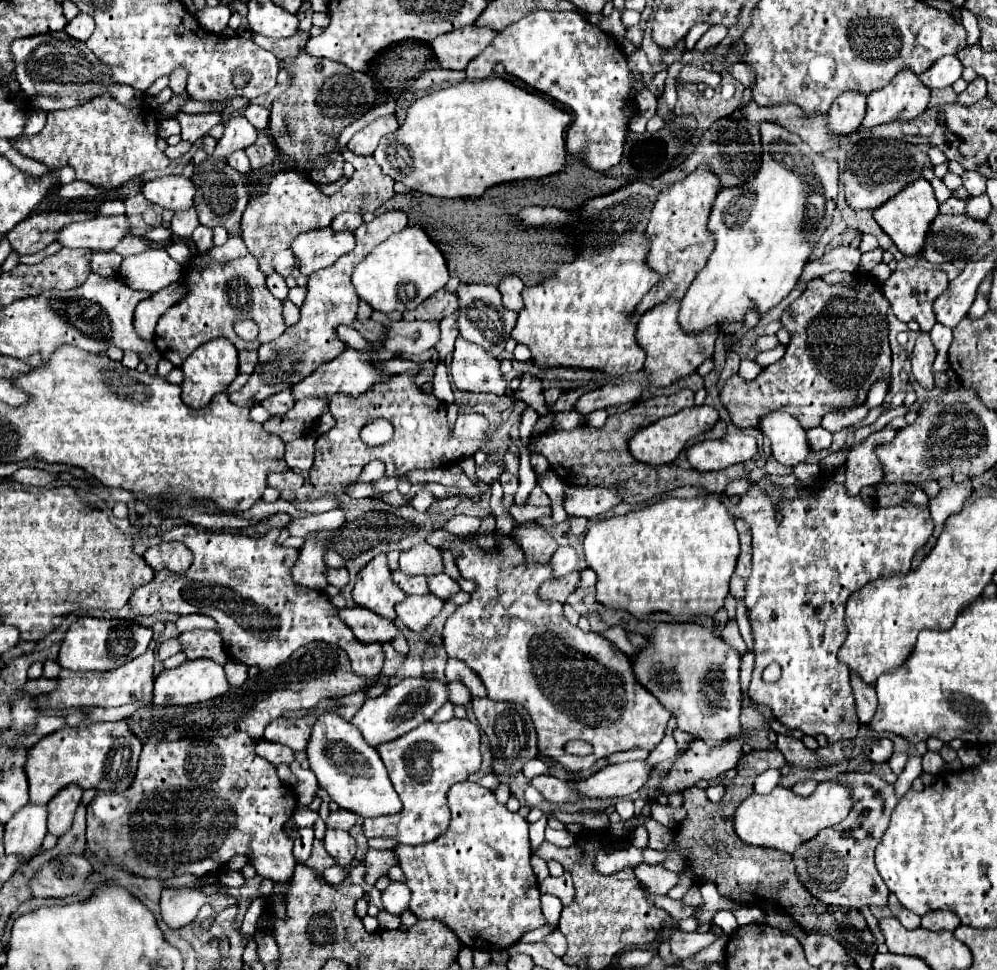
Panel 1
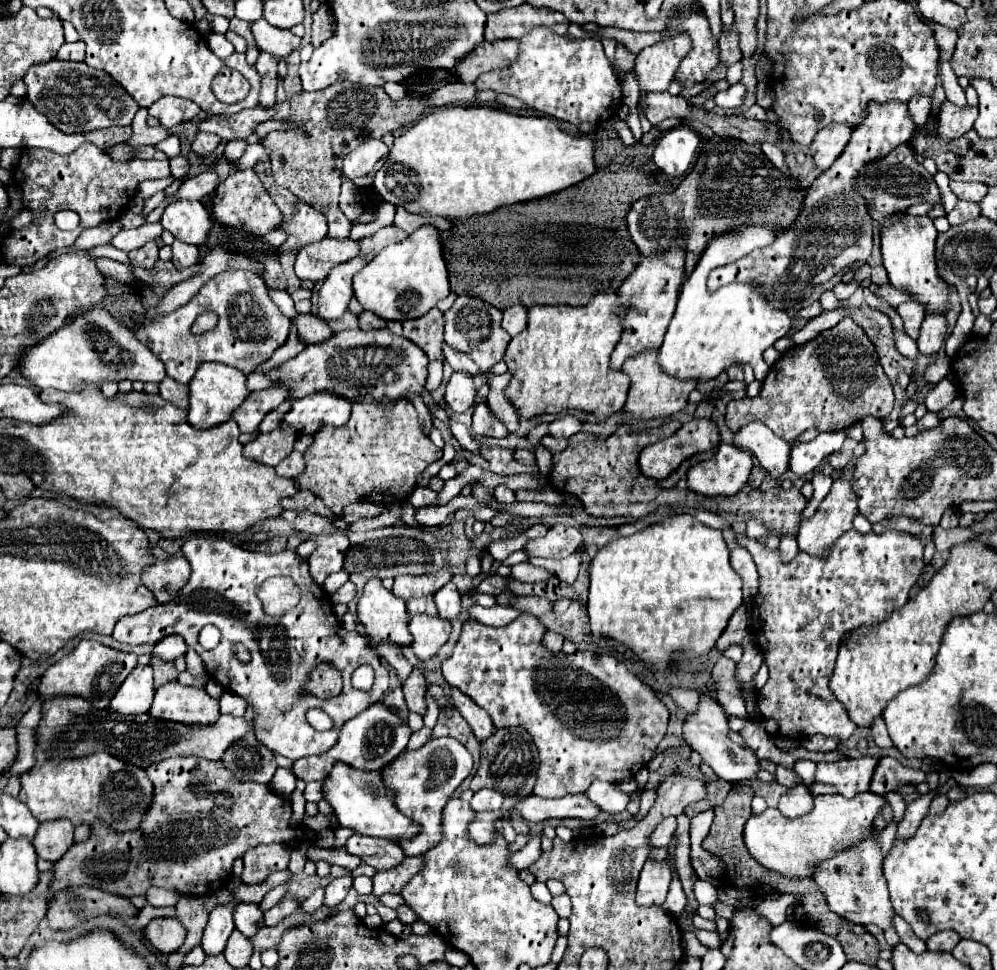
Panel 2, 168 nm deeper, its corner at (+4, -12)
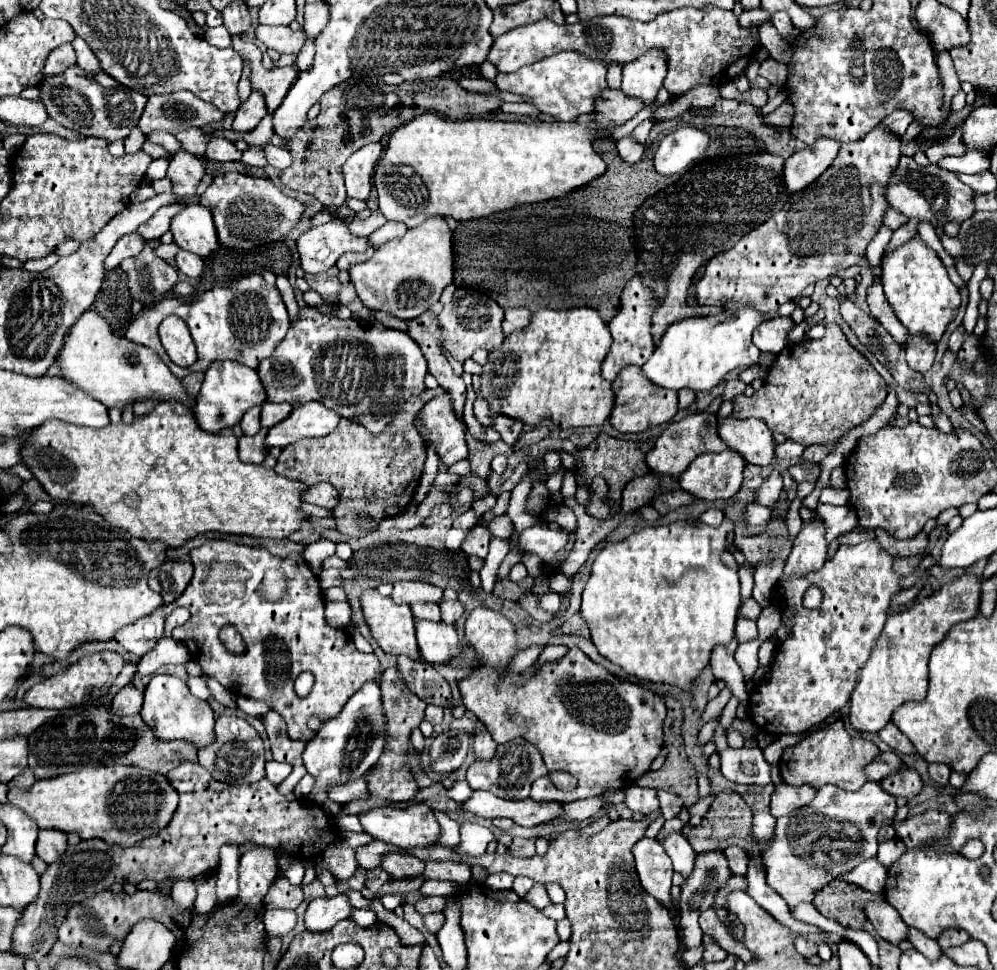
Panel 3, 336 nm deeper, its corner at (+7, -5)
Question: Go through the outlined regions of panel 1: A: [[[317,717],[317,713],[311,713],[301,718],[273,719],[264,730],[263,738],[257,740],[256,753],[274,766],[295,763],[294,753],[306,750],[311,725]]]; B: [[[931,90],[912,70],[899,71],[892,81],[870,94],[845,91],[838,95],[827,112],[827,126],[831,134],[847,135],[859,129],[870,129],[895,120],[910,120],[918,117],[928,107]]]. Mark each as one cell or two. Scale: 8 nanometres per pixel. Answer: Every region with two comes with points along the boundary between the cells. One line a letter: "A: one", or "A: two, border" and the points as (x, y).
A: two, border (263, 738), (288, 746), (294, 752)
B: two, border (867, 96), (865, 115), (860, 128)

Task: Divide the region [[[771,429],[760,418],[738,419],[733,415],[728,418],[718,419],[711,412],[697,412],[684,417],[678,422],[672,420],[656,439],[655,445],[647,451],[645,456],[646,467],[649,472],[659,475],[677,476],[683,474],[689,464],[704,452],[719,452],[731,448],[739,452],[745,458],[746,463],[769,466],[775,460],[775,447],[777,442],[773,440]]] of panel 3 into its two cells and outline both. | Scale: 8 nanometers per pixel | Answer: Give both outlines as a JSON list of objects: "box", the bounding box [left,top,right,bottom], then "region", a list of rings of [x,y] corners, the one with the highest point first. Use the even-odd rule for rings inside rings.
[{"box":[645,412,728,476],"region":[[[697,412],[684,417],[678,422],[672,420],[656,439],[655,445],[647,451],[645,456],[646,467],[649,472],[659,475],[677,476],[683,474],[689,464],[704,452],[719,452],[728,446],[721,440],[718,433],[718,416],[711,412]]]},{"box":[718,415,775,466],"region":[[[733,415],[718,419],[718,433],[721,440],[739,452],[746,463],[769,466],[775,460],[775,447],[771,429],[760,418],[738,419]]]}]

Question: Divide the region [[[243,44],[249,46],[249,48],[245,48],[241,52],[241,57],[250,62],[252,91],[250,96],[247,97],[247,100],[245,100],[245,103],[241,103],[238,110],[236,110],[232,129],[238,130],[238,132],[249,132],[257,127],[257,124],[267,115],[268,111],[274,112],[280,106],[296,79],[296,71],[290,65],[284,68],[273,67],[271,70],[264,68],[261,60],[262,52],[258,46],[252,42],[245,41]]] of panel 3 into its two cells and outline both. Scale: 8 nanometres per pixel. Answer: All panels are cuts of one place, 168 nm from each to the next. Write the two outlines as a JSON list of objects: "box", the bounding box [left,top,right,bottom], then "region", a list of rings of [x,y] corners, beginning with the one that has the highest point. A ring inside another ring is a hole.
[{"box":[241,42,296,112],"region":[[[243,42],[245,48],[241,57],[249,60],[251,68],[252,89],[257,89],[265,95],[267,110],[274,112],[285,99],[286,94],[296,79],[296,71],[291,66],[273,67],[271,70],[263,67],[262,52],[252,42]]]},{"box":[232,89,267,132],"region":[[[252,89],[245,103],[241,103],[236,110],[232,129],[238,130],[238,132],[249,132],[257,127],[260,120],[267,115],[267,112],[265,95],[257,89]]]}]

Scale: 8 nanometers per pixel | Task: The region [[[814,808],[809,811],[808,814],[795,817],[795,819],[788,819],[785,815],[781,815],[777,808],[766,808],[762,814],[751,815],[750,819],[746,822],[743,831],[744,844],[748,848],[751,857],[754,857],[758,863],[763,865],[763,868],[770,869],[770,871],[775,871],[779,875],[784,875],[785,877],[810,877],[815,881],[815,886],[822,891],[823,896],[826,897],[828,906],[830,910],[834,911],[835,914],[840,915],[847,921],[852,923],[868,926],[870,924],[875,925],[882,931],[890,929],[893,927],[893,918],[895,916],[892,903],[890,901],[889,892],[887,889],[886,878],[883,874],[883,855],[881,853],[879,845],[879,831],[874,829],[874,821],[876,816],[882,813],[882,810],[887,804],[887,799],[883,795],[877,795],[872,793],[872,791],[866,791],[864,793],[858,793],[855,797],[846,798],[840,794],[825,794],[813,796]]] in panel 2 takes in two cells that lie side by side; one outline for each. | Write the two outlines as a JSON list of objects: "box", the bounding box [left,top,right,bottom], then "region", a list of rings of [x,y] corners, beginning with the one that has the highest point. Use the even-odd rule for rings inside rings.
[{"box":[743,791,887,877],"region":[[[872,791],[846,798],[840,794],[813,796],[814,808],[808,814],[788,819],[777,808],[766,808],[762,814],[751,815],[743,831],[744,844],[751,857],[763,868],[785,877],[810,877],[823,860],[874,836],[874,821],[887,804],[883,795]]]},{"box":[811,829,895,931],"region":[[[874,829],[873,838],[861,841],[857,847],[847,848],[847,850],[837,853],[834,858],[823,860],[818,864],[811,879],[815,881],[815,886],[826,897],[830,910],[840,915],[840,917],[860,925],[868,926],[872,924],[882,929],[882,931],[893,927],[895,912],[890,901],[886,878],[883,874],[883,855],[879,845],[879,831],[877,829]]]}]

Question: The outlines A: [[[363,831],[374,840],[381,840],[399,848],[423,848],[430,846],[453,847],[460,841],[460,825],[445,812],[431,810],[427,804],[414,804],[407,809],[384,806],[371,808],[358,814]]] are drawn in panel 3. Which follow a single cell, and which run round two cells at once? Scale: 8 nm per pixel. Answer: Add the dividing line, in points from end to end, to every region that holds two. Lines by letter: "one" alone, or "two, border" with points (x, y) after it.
A: two, border (434, 812), (435, 821), (439, 826), (439, 833), (431, 845)

